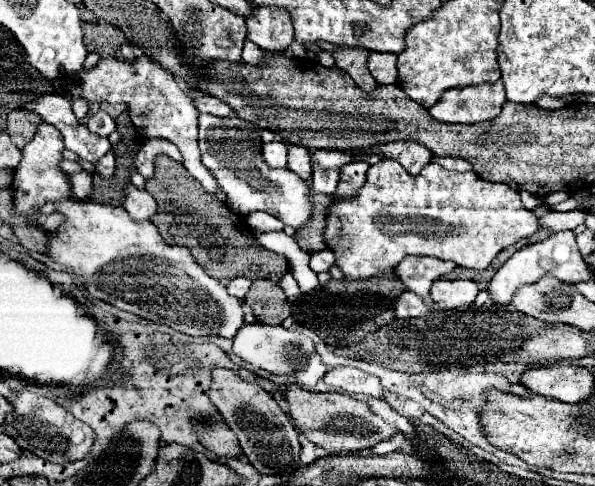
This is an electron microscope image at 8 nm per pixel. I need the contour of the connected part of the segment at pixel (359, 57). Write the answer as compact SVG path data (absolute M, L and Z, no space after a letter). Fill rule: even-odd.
M318 43L322 49L330 51L336 59L336 67L342 69L344 73L348 73L356 85L360 85L360 89L364 89L366 93L372 93L372 89L378 87L376 79L368 73L366 61L368 61L368 51L360 49L360 47L332 47L330 43Z

